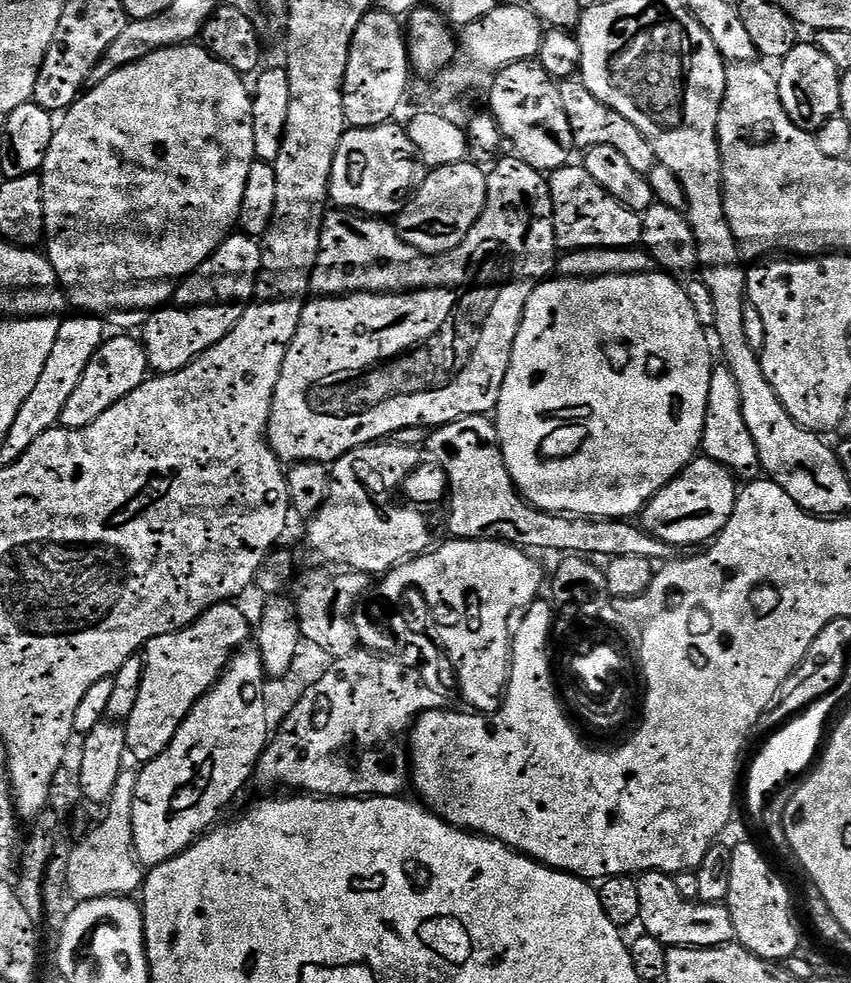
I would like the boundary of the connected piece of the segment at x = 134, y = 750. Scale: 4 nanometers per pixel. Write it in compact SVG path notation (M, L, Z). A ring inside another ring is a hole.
M239 603L215 604L201 612L192 624L148 641L142 649L144 673L138 698L126 721L126 748L139 762L153 760L167 750L180 723L198 700L224 675L230 661L250 640L248 620Z

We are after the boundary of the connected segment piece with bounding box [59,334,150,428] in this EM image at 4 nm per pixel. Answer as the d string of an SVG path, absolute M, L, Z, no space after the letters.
M116 334L116 337L105 339L100 348L92 355L78 386L74 386L74 394L70 394L70 402L66 402L66 410L62 410L59 427L84 428L94 422L110 406L114 406L126 394L138 390L145 380L149 379L148 355L143 343L132 334Z

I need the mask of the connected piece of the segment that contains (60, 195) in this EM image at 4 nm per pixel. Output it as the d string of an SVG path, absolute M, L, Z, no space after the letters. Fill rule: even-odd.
M199 43L179 44L158 50L130 66L122 66L122 70L114 70L110 78L100 84L92 84L59 117L52 134L50 150L46 150L46 158L38 175L44 195L44 235L48 244L46 255L56 272L67 303L76 307L73 309L89 316L99 316L111 327L113 324L116 330L139 329L151 313L172 299L181 279L195 272L198 266L202 266L202 262L206 262L206 258L213 256L216 247L228 239L237 227L246 178L250 174L250 166L256 160L252 94L249 85L244 85L244 80L241 73L226 66L226 62L216 56L211 56Z

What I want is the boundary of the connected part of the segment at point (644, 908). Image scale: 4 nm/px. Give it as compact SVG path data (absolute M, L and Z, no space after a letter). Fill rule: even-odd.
M646 872L643 873L635 881L635 886L636 886L636 905L639 908L639 919L638 919L638 924L639 927L644 927L641 928L647 935L653 936L654 938L658 938L660 940L660 943L665 945L665 946L679 946L681 948L718 948L721 946L728 946L733 943L733 941L736 940L736 931L734 930L734 924L732 922L732 919L730 918L730 914L728 913L727 907L723 903L718 903L718 904L706 904L704 903L703 900L699 898L691 898L692 900L687 900L686 897L683 896L682 893L680 893L680 888L678 885L675 884L673 877L671 875L665 874L663 872Z

